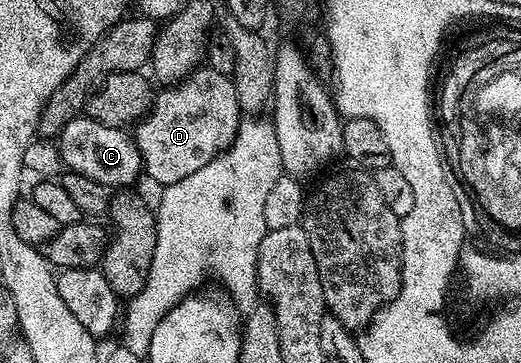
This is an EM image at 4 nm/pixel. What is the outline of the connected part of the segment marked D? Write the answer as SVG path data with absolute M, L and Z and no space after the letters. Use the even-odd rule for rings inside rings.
M207 64L193 70L184 81L161 90L164 91L155 95L151 110L135 123L134 137L136 147L140 149L143 173L149 174L157 182L157 187L163 188L198 172L198 168L210 164L212 158L231 146L240 131L242 111L231 77Z

